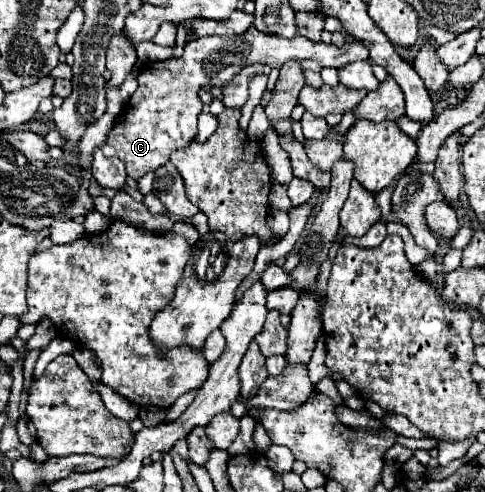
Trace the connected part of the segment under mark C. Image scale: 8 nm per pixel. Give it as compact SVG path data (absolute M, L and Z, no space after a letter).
M254 24L250 26L250 30L246 30L246 34L204 36L198 40L190 40L184 46L182 58L178 58L176 70L168 70L168 66L164 70L162 66L154 64L138 74L138 90L132 94L132 98L116 118L100 150L108 158L120 158L126 166L126 174L138 180L144 174L154 172L162 164L166 164L174 150L188 146L190 140L196 136L196 118L202 112L202 100L198 98L200 88L210 90L212 84L222 86L250 64L268 64L272 68L280 68L292 58L310 58L320 62L322 66L340 68L354 60L368 60L368 50L356 40L348 40L340 48L336 44L310 42L300 34L296 34L294 38L280 38L276 34L260 32Z

